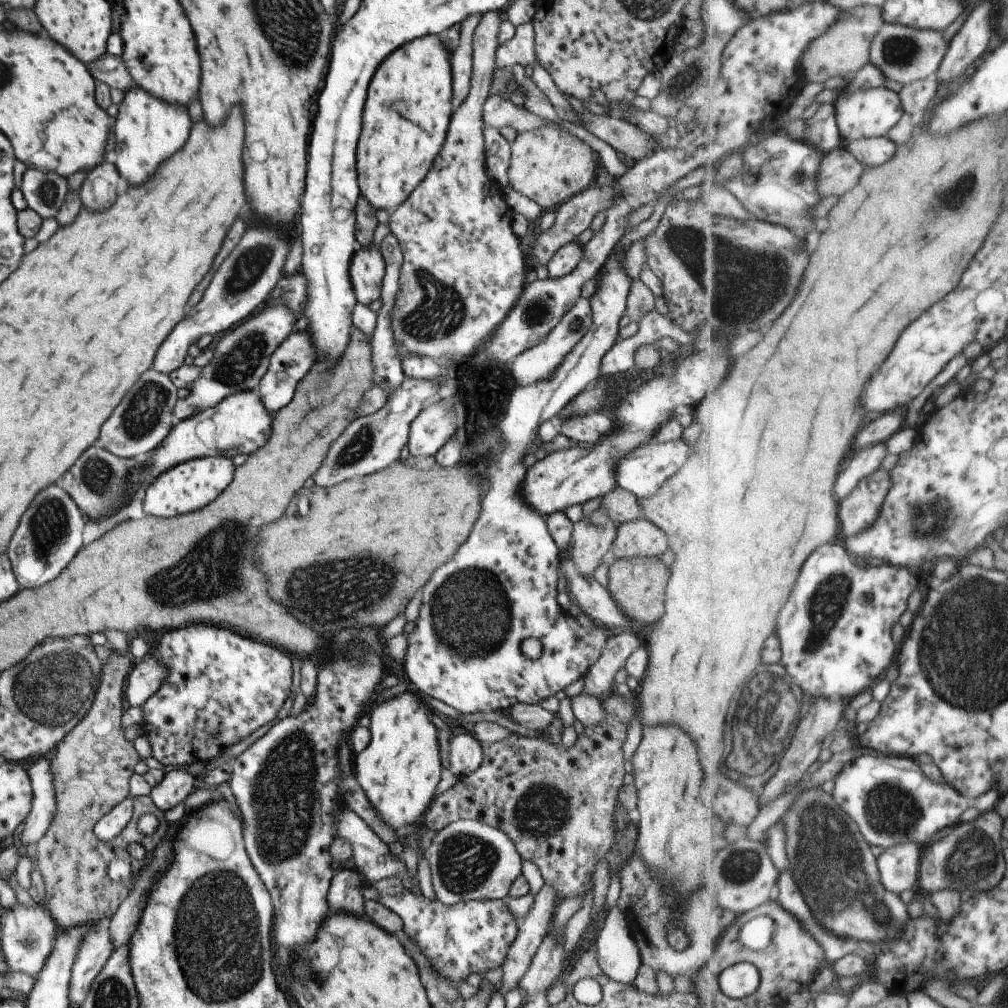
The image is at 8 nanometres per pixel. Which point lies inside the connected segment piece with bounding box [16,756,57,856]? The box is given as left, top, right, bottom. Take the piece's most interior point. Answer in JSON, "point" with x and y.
{"point":[43,805]}

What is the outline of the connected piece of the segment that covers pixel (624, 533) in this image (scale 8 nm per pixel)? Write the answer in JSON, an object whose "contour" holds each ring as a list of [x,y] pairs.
{"contour":[[[644,517],[623,522],[616,527],[607,558],[658,557],[667,548],[667,537]]]}

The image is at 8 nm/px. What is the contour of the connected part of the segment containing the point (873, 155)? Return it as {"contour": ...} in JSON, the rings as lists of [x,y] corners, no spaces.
{"contour":[[[879,136],[853,141],[847,148],[865,167],[875,167],[889,162],[897,154],[897,146],[887,136]]]}

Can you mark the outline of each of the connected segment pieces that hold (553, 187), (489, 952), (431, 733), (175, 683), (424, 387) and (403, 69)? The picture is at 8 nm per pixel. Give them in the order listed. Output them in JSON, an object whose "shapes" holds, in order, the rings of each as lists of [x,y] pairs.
{"shapes":[[[[545,124],[535,130],[516,134],[510,147],[508,186],[535,202],[542,210],[555,209],[593,184],[597,172],[596,152],[568,131],[561,130],[557,124]]],[[[404,892],[397,896],[377,896],[377,902],[394,912],[403,922],[406,940],[413,940],[417,950],[427,958],[433,972],[458,988],[471,974],[485,974],[500,966],[511,946],[518,923],[507,910],[504,900],[467,901],[445,906],[437,898],[425,898]]],[[[407,688],[405,692],[394,694],[386,700],[375,702],[368,713],[371,714],[369,716],[371,720],[369,742],[367,748],[355,756],[353,776],[371,804],[371,808],[381,818],[381,822],[387,828],[391,828],[394,833],[407,828],[407,826],[411,827],[422,817],[427,806],[431,804],[433,790],[440,780],[440,769],[443,766],[440,764],[439,758],[439,730],[428,719],[428,715],[431,713],[427,702],[410,688]]],[[[189,624],[165,632],[150,655],[167,666],[165,680],[143,704],[141,730],[148,738],[151,757],[162,765],[186,765],[197,769],[219,756],[229,746],[250,736],[257,728],[275,720],[291,693],[291,656],[277,646],[237,634],[221,625]]],[[[404,378],[403,382],[389,393],[387,404],[370,415],[363,415],[349,421],[349,426],[343,430],[331,444],[323,458],[323,462],[313,473],[313,478],[307,480],[307,484],[317,486],[333,486],[337,482],[359,478],[363,472],[377,472],[399,458],[401,448],[405,446],[409,424],[415,420],[428,402],[439,402],[441,396],[438,390],[441,384],[417,380],[417,378]]],[[[437,36],[417,38],[379,64],[369,82],[355,152],[357,186],[373,210],[392,213],[427,174],[449,126],[451,97],[449,62]]]]}

